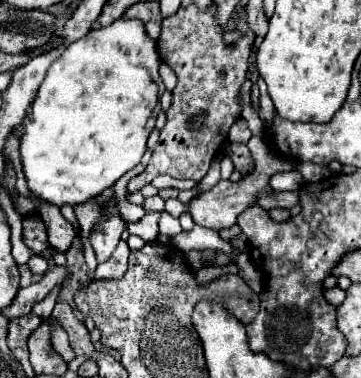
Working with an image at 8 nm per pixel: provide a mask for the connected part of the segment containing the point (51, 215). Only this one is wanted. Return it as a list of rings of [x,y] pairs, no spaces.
[[[31,194],[39,203],[40,214],[47,228],[48,242],[58,252],[66,253],[76,237],[73,226],[62,216],[59,207],[49,204]]]

